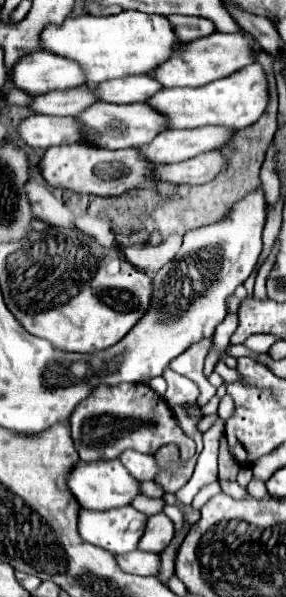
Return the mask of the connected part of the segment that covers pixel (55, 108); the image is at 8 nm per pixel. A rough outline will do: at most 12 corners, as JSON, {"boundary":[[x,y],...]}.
{"boundary":[[85,86],[33,96],[35,114],[75,116],[97,98]]}

